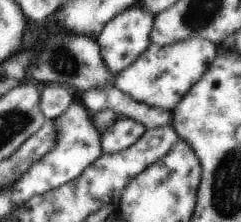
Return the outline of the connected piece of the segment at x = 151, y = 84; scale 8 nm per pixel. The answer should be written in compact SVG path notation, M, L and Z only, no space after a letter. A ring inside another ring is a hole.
M192 37L163 47L152 43L136 62L115 76L113 84L137 102L172 112L183 96L210 69L217 52L217 47L213 42L199 37Z

